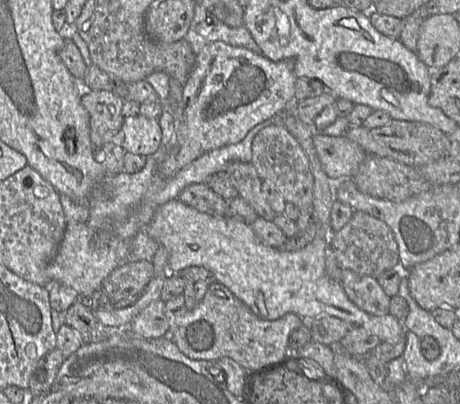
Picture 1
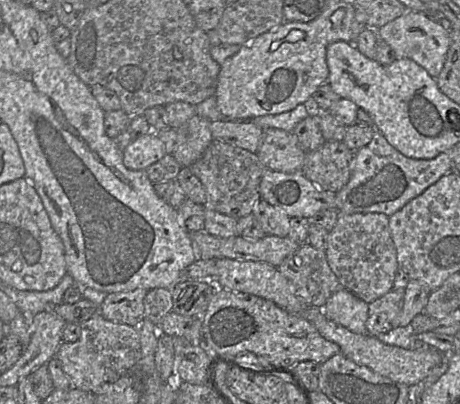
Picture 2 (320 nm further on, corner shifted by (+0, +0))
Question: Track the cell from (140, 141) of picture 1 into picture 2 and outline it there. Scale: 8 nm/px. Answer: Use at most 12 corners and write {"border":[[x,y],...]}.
{"border":[[155,131],[133,138],[123,163],[144,170],[166,154]]}

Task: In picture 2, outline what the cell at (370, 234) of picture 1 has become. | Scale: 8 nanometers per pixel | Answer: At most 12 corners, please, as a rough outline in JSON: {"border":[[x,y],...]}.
{"border":[[340,213],[325,255],[345,289],[371,303],[398,268],[388,216]]}

